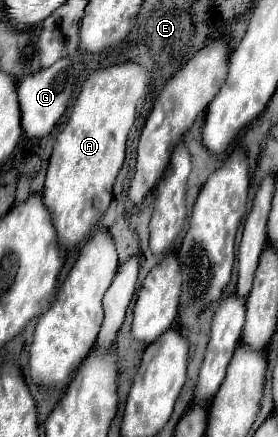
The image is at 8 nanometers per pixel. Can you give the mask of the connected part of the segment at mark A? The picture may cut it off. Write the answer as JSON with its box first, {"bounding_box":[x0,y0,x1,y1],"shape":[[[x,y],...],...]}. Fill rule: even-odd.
{"bounding_box":[42,61,146,249],"shape":[[[136,61],[98,69],[82,83],[70,119],[54,143],[42,191],[64,249],[74,249],[108,209],[114,179],[124,163],[126,139],[136,119],[136,105],[144,97],[146,85],[146,71]]]}

